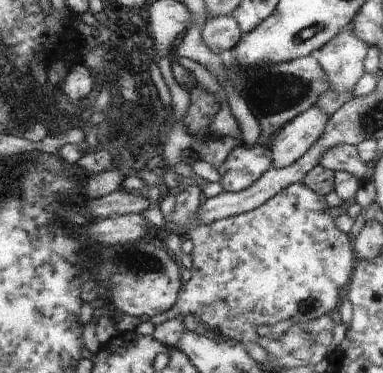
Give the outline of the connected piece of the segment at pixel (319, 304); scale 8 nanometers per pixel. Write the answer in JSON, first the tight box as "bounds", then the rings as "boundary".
{"bounds":[148,183,356,344],"boundary":[[[189,183],[184,190],[178,193],[176,197],[176,207],[174,211],[166,217],[166,223],[170,226],[180,225],[184,231],[182,231],[183,238],[192,241],[194,249],[191,252],[193,265],[191,268],[192,277],[187,283],[181,286],[181,291],[178,293],[176,304],[165,313],[148,319],[155,327],[158,327],[160,323],[172,319],[182,319],[183,316],[194,315],[198,322],[204,323],[208,329],[212,331],[218,331],[229,337],[234,341],[238,341],[240,344],[244,341],[251,341],[256,343],[258,341],[258,333],[256,327],[260,326],[272,326],[275,323],[281,321],[292,321],[293,324],[300,324],[313,321],[314,319],[323,317],[324,315],[331,315],[338,310],[344,297],[342,297],[342,286],[350,282],[354,267],[356,265],[355,252],[353,251],[352,237],[349,234],[342,233],[338,227],[336,227],[335,219],[330,217],[326,211],[328,211],[328,205],[325,197],[314,193],[306,187],[303,183],[294,183],[286,189],[282,189],[275,197],[272,197],[269,201],[266,201],[264,205],[252,209],[240,216],[228,217],[219,221],[212,221],[212,223],[202,223],[196,215],[196,211],[200,209],[201,189],[194,183]]]}

